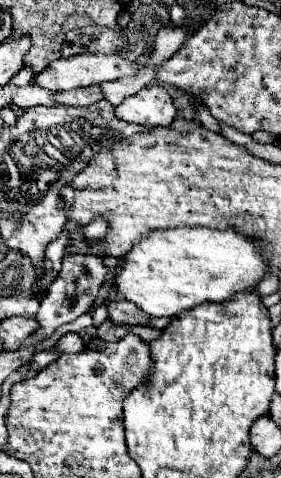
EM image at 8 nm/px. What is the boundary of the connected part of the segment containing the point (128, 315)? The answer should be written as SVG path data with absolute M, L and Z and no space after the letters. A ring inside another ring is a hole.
M106 300L108 310L110 310L110 320L114 320L116 324L142 324L142 326L152 326L152 328L160 328L164 330L172 318L150 318L150 314L142 314L142 310L138 310L138 306L134 306L132 302L114 302L114 300Z

